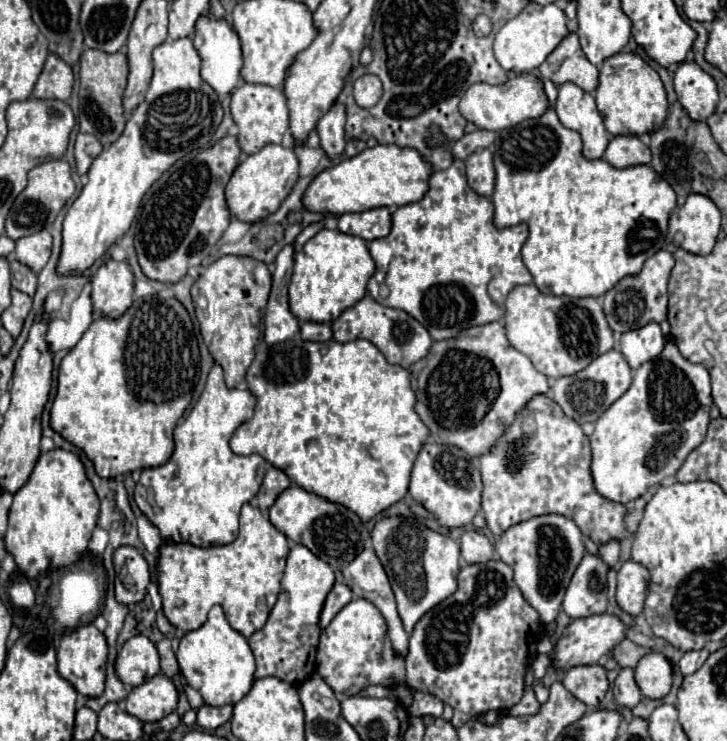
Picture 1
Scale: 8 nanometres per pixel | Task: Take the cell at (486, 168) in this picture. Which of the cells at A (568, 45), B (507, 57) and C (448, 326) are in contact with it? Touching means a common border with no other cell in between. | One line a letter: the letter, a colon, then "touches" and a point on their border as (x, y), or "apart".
A: apart
B: apart
C: touches (470, 186)

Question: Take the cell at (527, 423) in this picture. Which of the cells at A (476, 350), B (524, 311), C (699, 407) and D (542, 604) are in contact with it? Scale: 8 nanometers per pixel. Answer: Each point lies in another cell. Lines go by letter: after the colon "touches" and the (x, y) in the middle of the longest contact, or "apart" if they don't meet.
A: touches (511, 422)
B: apart
C: touches (593, 480)
D: touches (546, 514)

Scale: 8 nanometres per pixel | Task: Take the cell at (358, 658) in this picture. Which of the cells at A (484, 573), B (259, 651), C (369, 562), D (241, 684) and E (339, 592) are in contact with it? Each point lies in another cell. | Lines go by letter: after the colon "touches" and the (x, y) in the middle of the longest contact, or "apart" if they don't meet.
A: touches (404, 670)
B: touches (318, 640)
C: touches (385, 623)
D: apart
E: touches (338, 612)

